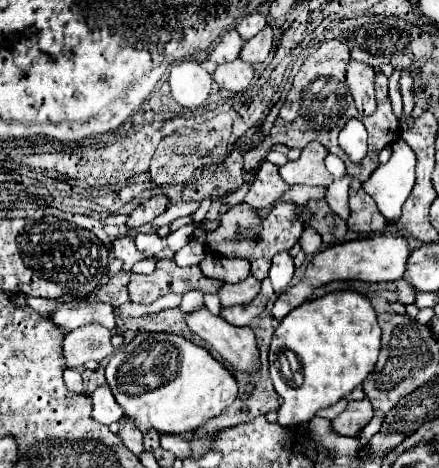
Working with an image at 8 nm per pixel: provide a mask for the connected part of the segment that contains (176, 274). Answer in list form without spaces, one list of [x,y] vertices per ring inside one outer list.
[[[160,259],[152,275],[131,275],[128,290],[132,302],[152,303],[166,293],[186,293],[190,289],[218,293],[220,287],[222,281],[204,277],[196,265],[182,269],[172,259]]]

